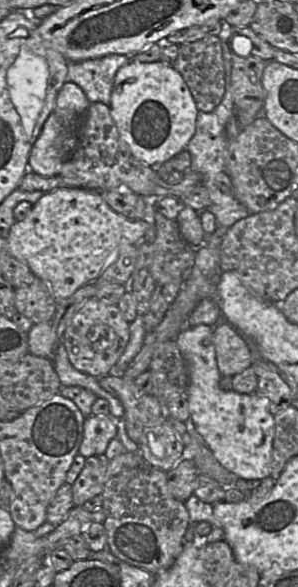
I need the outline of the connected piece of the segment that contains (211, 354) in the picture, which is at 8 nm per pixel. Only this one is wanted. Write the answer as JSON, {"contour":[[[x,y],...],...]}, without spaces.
{"contour":[[[199,324],[181,331],[176,337],[177,345],[189,369],[189,386],[186,392],[190,421],[202,435],[220,464],[239,478],[262,480],[271,475],[275,417],[268,409],[268,399],[256,393],[240,394],[233,390],[223,391],[219,386],[219,372],[214,346],[214,327]]]}

